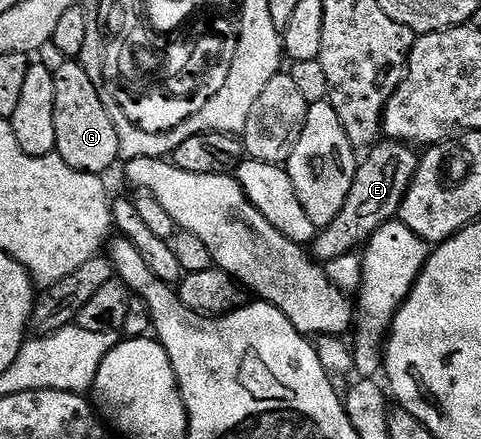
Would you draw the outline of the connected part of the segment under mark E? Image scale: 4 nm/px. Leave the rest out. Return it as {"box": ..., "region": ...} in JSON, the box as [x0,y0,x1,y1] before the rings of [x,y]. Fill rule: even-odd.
{"box":[311,139,418,262],"region":[[[385,139],[374,144],[366,153],[369,154],[363,157],[357,166],[347,203],[343,203],[339,215],[335,215],[335,219],[328,222],[311,242],[312,256],[318,262],[340,262],[341,258],[354,252],[352,249],[360,250],[362,245],[375,235],[375,231],[379,231],[379,227],[383,227],[400,214],[405,193],[417,175],[418,150],[408,144]]]}

